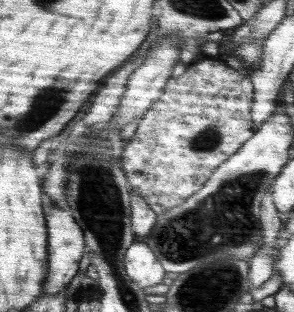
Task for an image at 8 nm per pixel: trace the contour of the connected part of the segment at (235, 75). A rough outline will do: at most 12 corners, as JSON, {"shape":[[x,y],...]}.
{"shape":[[249,70],[171,78],[119,158],[159,216],[255,133]]}

